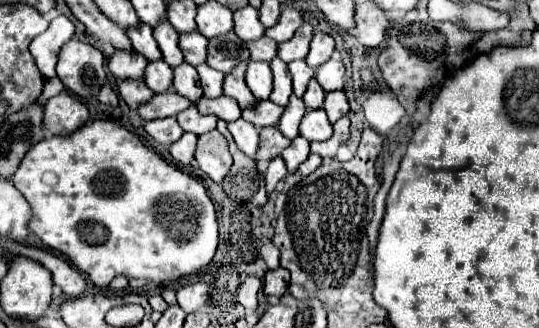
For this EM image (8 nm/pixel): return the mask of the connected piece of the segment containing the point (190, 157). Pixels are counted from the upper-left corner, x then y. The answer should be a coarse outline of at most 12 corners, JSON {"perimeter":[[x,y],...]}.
{"perimeter":[[185,132],[173,146],[171,156],[191,166],[197,136]]}

